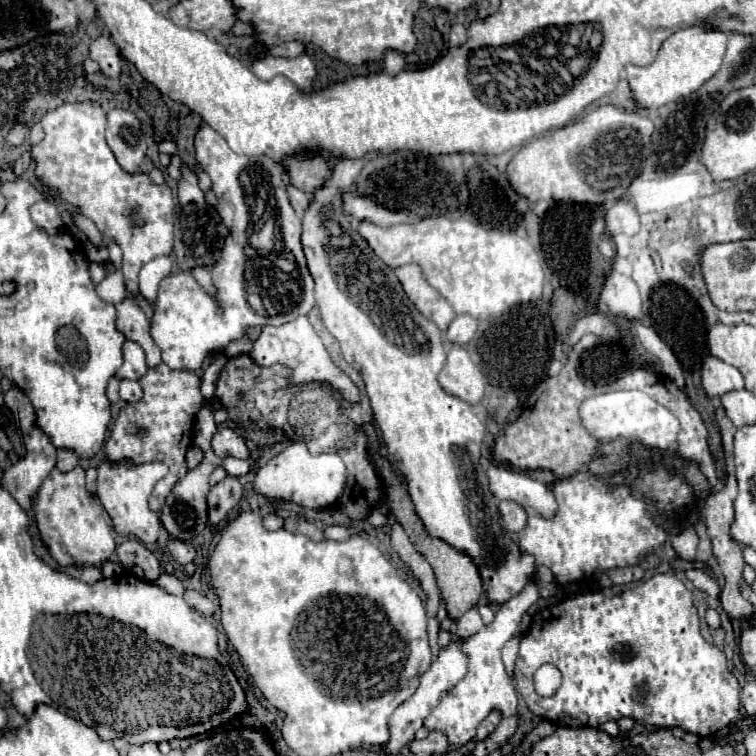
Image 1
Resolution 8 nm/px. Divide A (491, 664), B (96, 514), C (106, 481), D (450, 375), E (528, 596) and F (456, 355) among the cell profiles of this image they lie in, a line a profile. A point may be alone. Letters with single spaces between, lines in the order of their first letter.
A E
B
C
D F

